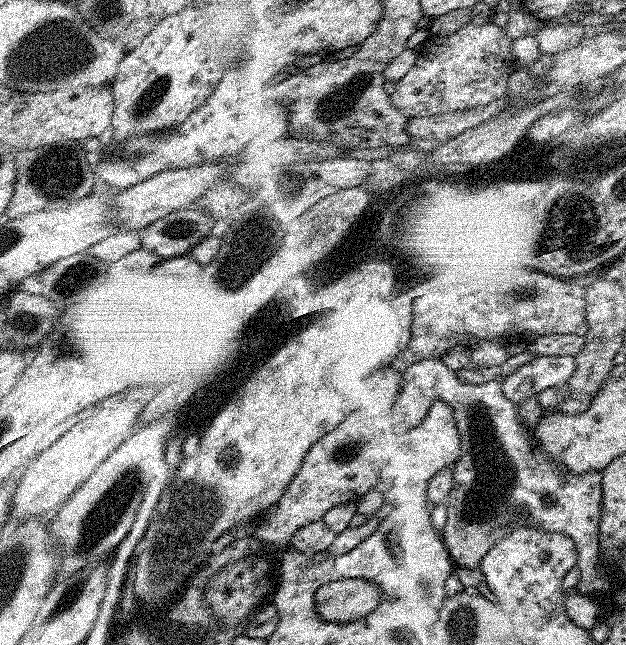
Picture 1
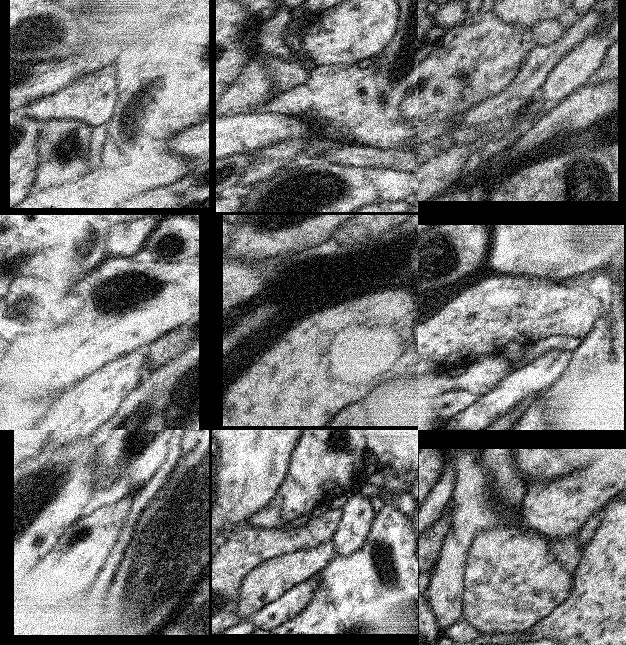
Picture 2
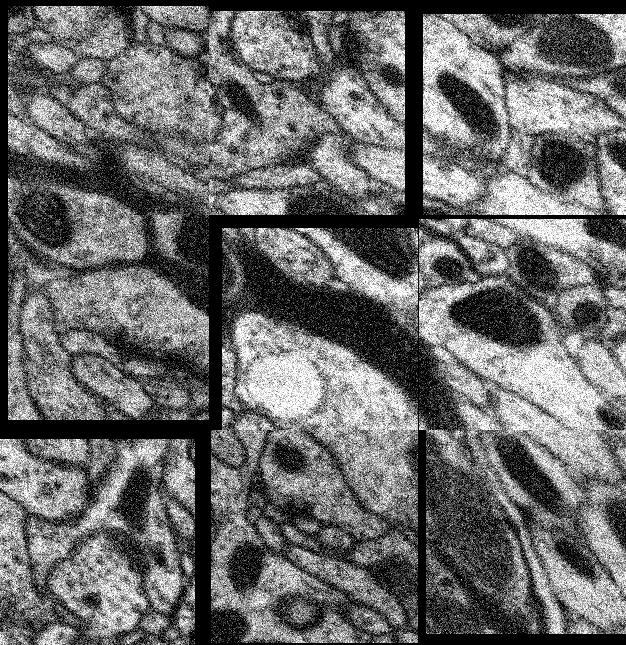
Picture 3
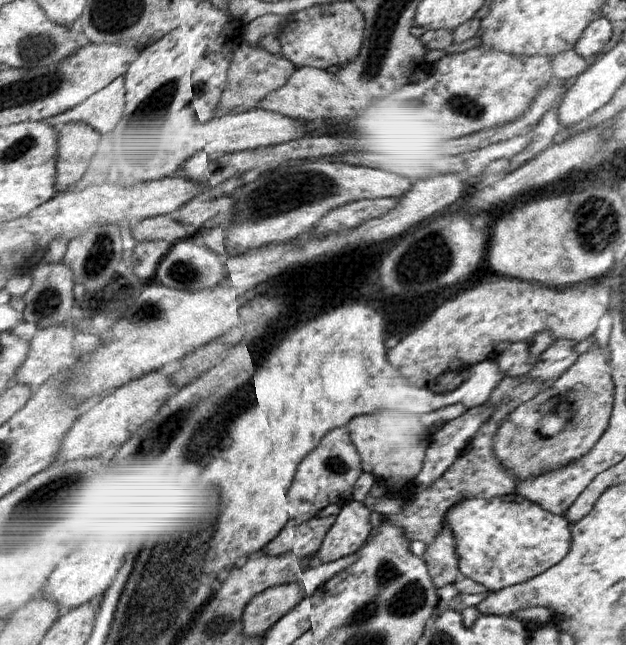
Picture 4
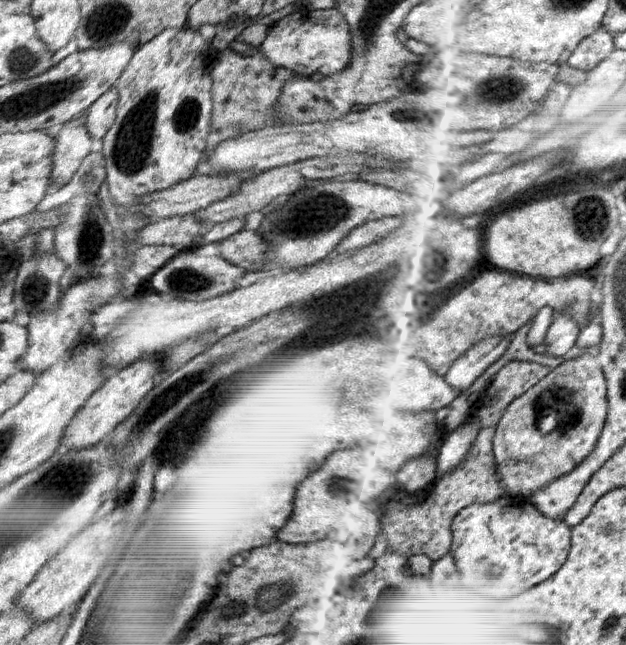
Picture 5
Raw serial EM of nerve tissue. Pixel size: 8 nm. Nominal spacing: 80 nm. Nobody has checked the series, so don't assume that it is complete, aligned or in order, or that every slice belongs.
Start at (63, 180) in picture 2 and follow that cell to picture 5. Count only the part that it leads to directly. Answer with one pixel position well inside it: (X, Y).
(75, 144)

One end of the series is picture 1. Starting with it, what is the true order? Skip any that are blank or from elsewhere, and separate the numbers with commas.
1, 3, 2, 4, 5

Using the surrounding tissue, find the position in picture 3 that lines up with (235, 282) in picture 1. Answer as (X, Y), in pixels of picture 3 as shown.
(400, 275)

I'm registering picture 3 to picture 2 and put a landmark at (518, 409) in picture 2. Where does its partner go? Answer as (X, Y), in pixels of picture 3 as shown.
(117, 406)

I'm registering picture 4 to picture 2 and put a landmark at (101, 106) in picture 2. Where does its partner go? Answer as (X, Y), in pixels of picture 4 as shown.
(112, 115)

